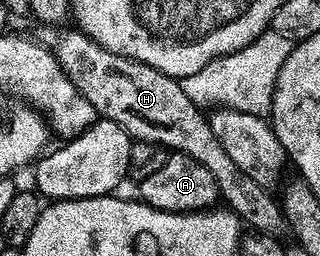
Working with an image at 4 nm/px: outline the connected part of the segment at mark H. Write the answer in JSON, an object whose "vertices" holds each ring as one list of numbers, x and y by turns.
{"vertices":[[75,26,60,27,41,27,39,43,56,59,66,78,74,82,78,94,94,106,97,117,116,122,136,140,149,140,173,153,202,162,202,166,214,174,214,182,218,182,220,200,228,203,225,205,249,229,276,234,280,227,285,227,281,201,277,197,275,200,269,189,254,182,250,174,234,166,230,154,226,154,222,142,214,134,211,119,199,106,190,102,190,98,186,98,186,90,182,90,177,77,167,76,142,62,116,55,95,44]]}

